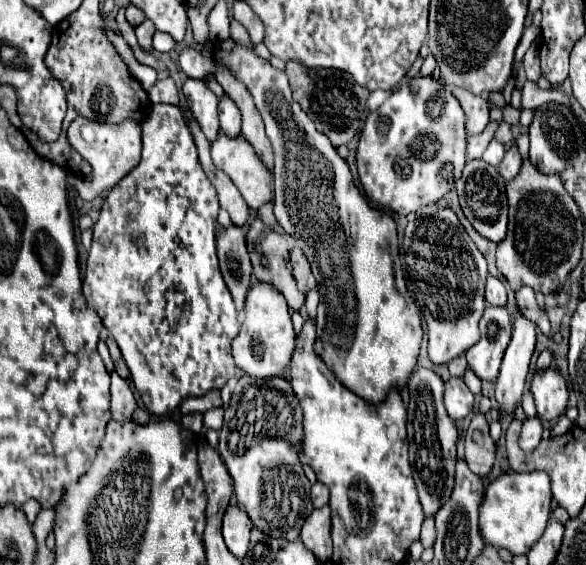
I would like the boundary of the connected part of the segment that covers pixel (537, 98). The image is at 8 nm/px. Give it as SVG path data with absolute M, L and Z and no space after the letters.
M526 82L524 88L522 88L522 108L538 108L540 104L544 102L558 102L558 104L564 104L564 106L570 106L570 100L566 94L562 94L560 90L556 88L550 88L550 90L542 90L538 88L536 84L532 82Z

